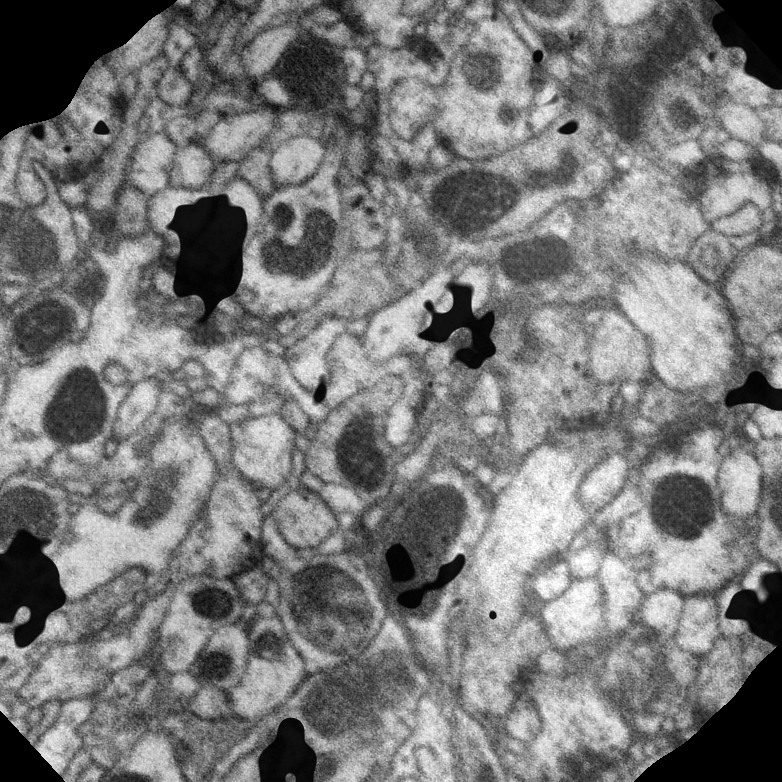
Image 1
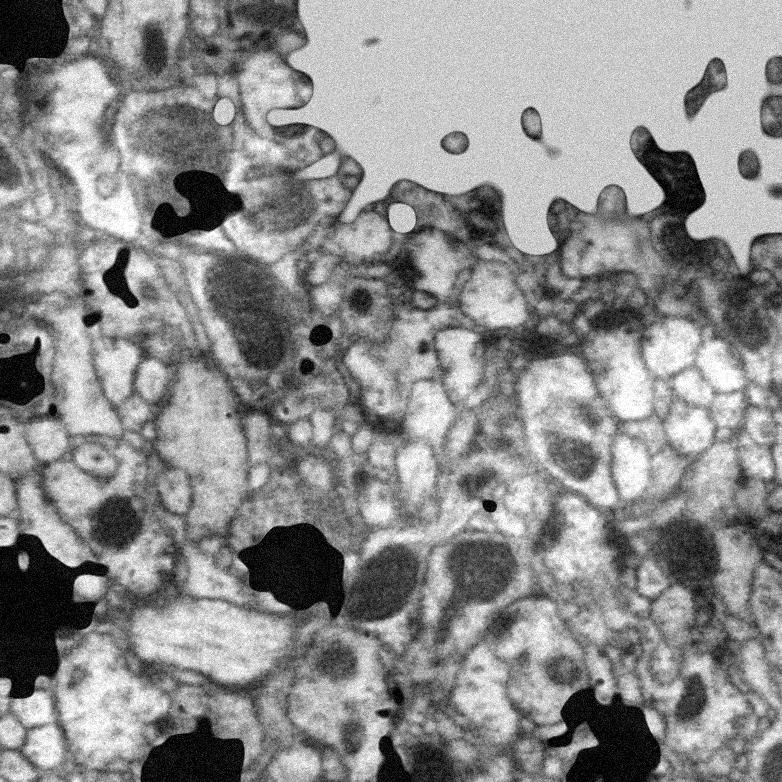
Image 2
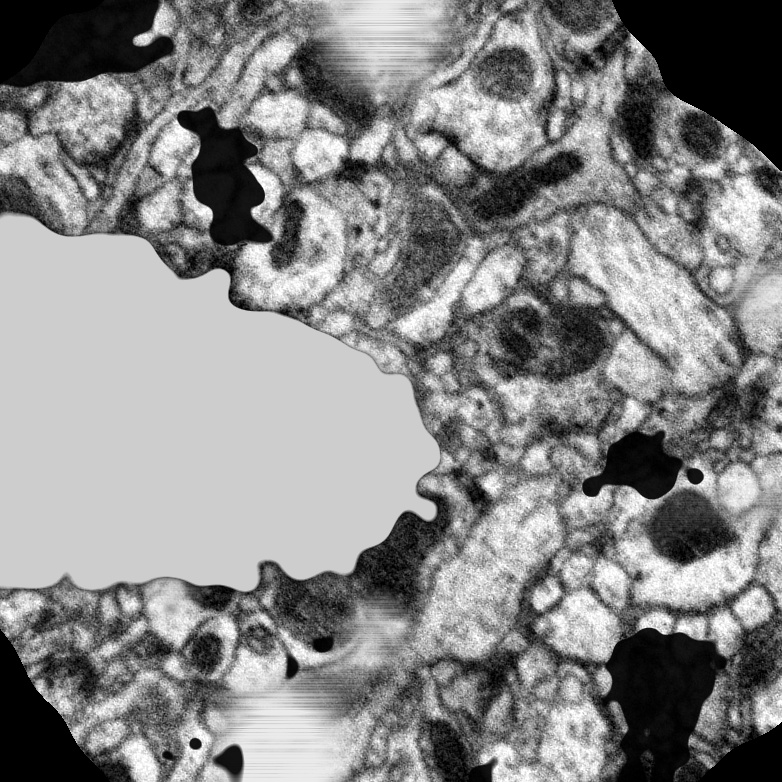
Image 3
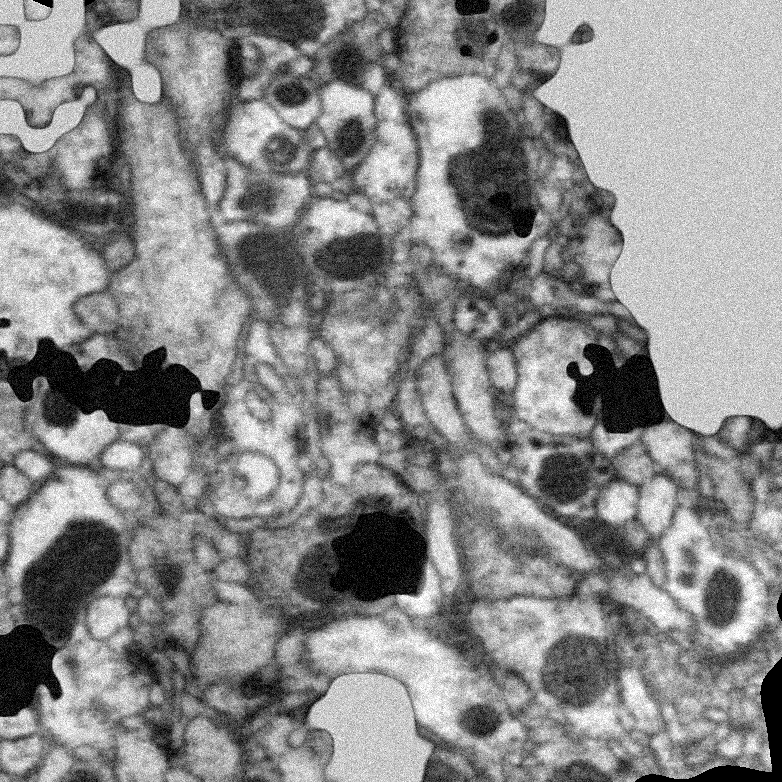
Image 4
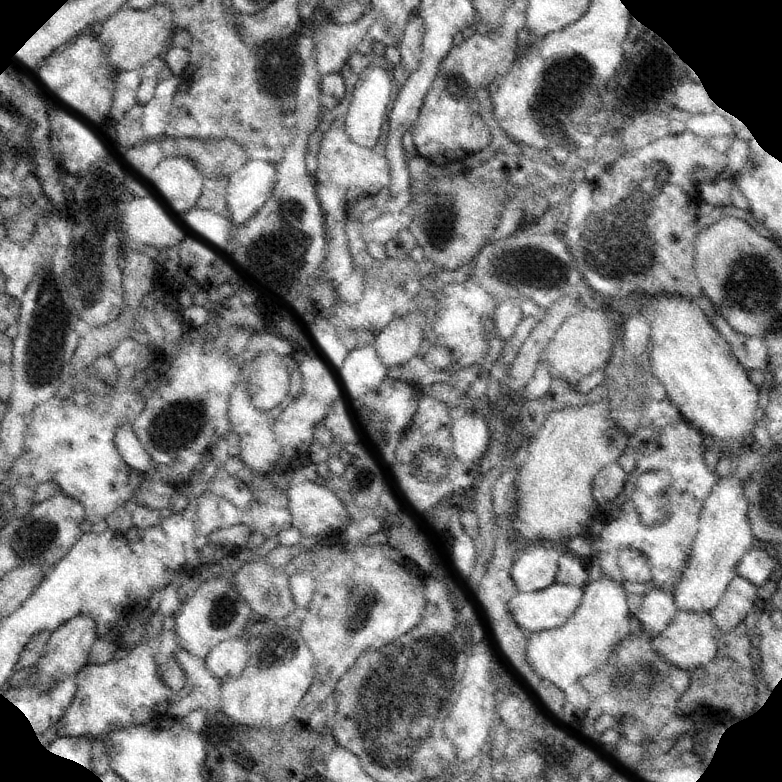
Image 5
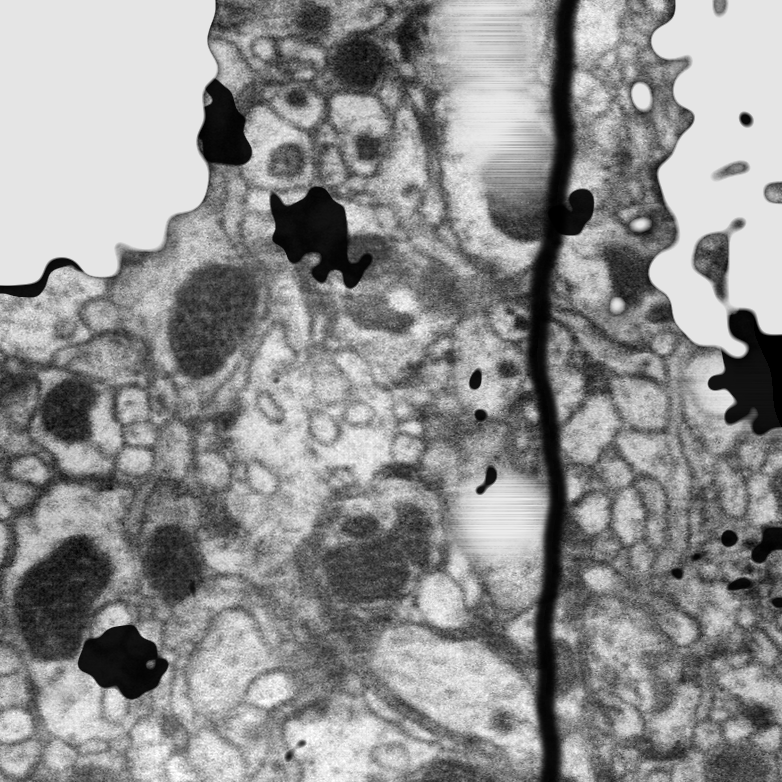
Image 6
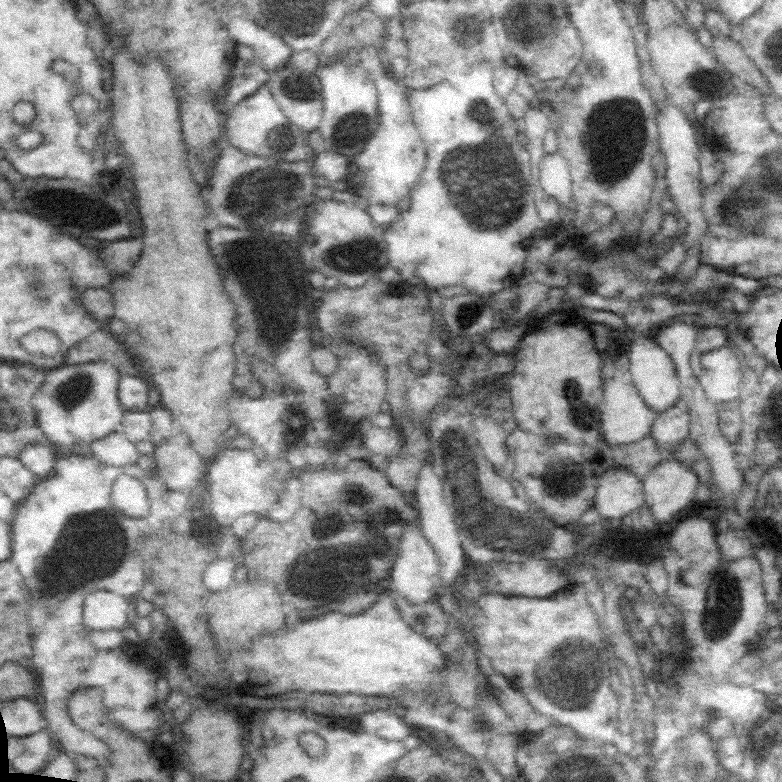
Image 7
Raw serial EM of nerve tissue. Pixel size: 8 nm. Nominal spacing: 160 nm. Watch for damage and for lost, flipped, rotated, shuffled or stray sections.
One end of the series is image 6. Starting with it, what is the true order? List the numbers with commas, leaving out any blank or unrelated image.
6, 4, 7, 3, 1, 2, 5

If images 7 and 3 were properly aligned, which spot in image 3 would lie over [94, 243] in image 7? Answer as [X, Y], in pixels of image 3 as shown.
[462, 715]

